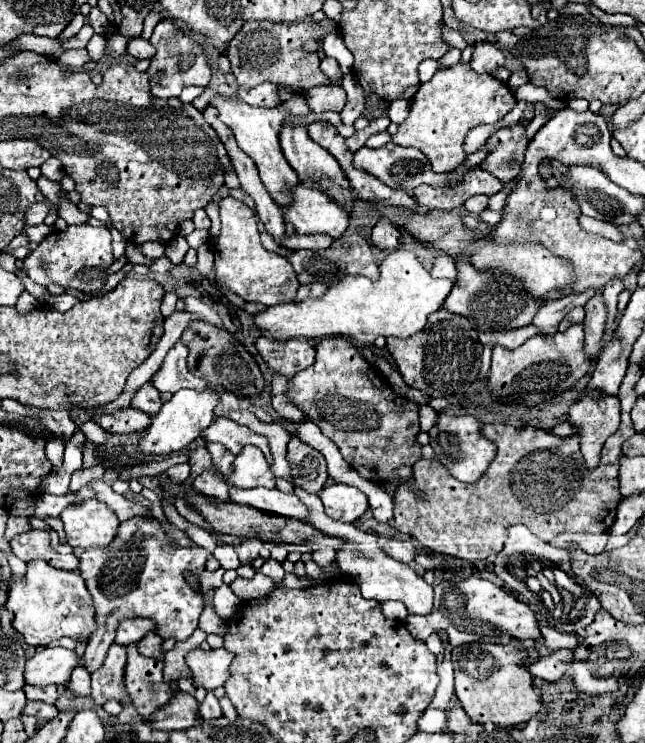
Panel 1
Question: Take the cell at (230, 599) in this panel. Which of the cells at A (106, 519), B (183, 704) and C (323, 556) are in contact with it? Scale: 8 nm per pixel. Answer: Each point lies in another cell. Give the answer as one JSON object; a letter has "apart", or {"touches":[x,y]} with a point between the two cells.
{"A":"apart","B":"apart","C":"apart"}

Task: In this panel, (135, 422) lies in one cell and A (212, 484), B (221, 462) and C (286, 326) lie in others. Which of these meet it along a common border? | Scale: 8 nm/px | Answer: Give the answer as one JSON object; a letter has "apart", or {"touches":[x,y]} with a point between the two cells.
{"A":"apart","B":"apart","C":"apart"}

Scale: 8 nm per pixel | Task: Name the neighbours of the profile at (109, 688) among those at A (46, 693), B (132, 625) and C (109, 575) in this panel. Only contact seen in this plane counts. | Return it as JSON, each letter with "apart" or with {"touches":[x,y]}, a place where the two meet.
{"A":"apart","B":{"touches":[120,644]},"C":{"touches":[105,658]}}

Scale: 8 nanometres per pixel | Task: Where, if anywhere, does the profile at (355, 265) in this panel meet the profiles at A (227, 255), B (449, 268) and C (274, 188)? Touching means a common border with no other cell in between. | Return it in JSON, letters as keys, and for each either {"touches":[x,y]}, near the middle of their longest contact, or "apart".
{"A":{"touches":[294,271]},"B":"apart","C":"apart"}

